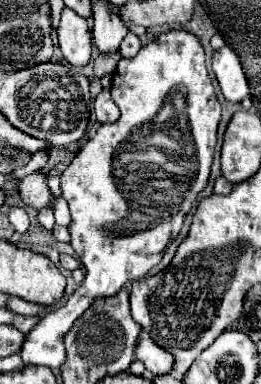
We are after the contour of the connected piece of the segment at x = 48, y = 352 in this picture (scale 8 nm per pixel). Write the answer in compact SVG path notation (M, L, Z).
M187 30L163 32L159 38L145 44L135 58L119 60L117 70L113 72L111 96L121 110L119 120L101 124L97 134L85 142L61 174L63 198L71 208L71 246L87 274L61 310L51 310L29 330L19 352L25 364L61 368L65 362L63 336L71 330L73 322L93 304L93 300L115 296L127 282L143 278L155 264L159 264L165 248L179 234L183 218L191 210L197 194L209 180L221 104L205 68L203 46L195 34Z

